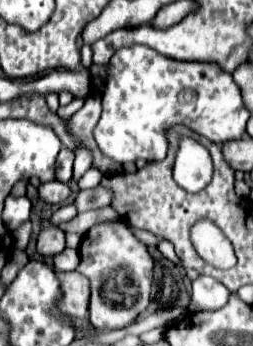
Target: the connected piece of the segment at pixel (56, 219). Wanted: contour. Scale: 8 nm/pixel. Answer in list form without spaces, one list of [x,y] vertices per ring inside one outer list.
[[[65,205],[65,207],[59,207],[53,215],[51,215],[51,219],[49,219],[49,223],[51,225],[55,225],[55,227],[59,227],[63,221],[69,221],[69,219],[73,219],[77,215],[77,211],[75,211],[75,205]]]

